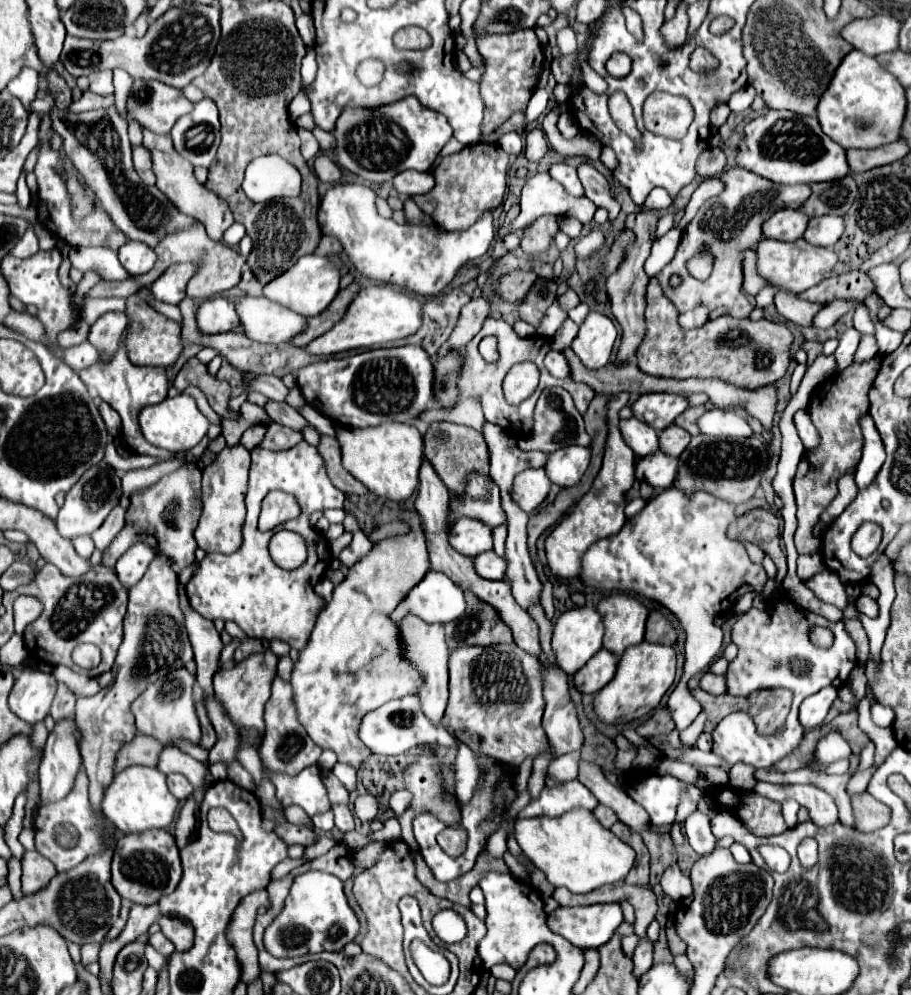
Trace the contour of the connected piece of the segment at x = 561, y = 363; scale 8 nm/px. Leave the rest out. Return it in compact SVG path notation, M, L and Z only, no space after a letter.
M550 351L546 355L546 359L544 359L544 365L550 371L550 375L554 375L558 379L570 377L570 363L566 361L566 357L564 357L562 351Z

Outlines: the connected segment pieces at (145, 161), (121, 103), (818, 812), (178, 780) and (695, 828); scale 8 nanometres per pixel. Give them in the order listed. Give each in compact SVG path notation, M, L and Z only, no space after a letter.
M134 147L132 155L134 155L134 169L136 169L136 173L142 177L142 181L146 185L154 185L156 177L154 177L154 171L152 171L150 151L146 151L144 147Z
M114 69L114 85L116 85L116 107L120 115L126 115L126 95L130 89L132 77L124 69Z
M756 783L754 791L762 797L768 797L776 803L794 799L800 807L806 807L810 811L810 819L812 823L816 823L818 827L824 825L834 825L838 823L838 805L834 801L834 797L820 789L818 785L806 783L806 785L772 785L772 783Z
M178 773L176 775L168 775L168 789L180 801L186 801L194 793L194 787L190 785L190 781L186 781L186 777L182 777Z
M696 811L694 815L690 815L690 817L686 819L684 827L686 827L688 845L690 845L700 857L704 857L706 853L712 853L712 849L716 847L716 837L712 835L710 819L706 819L706 815L702 815L700 811Z

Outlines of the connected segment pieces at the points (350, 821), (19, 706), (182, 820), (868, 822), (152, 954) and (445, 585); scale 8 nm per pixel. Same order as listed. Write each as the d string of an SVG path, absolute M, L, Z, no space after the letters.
M332 805L332 813L336 817L336 827L342 833L354 829L354 815L352 815L352 811L350 811L348 805Z
M26 667L12 687L8 705L14 713L18 713L20 719L34 725L50 715L56 687L58 683L52 673Z
M190 797L184 807L180 809L180 815L178 815L178 821L176 821L176 845L178 849L184 849L186 843L190 841L194 829L196 829L196 815L198 815L198 805L196 801Z
M852 795L852 807L856 815L856 825L864 833L874 833L890 823L890 809L880 805L878 799L864 795Z
M149 943L146 946L144 956L148 960L149 966L153 967L158 973L166 963L166 958L158 953Z
M428 571L426 577L408 591L406 599L390 615L392 621L404 619L406 611L422 617L426 623L450 623L464 615L466 597L460 585L450 577Z

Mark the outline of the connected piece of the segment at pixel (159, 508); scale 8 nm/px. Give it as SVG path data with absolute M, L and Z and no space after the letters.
M184 463L176 471L162 475L158 483L132 493L130 509L126 511L126 525L114 539L114 543L102 553L102 565L114 569L118 557L126 553L134 543L148 543L156 557L170 563L170 567L180 573L182 569L196 563L196 539L194 529L202 515L202 497L200 497L200 469L194 463Z

